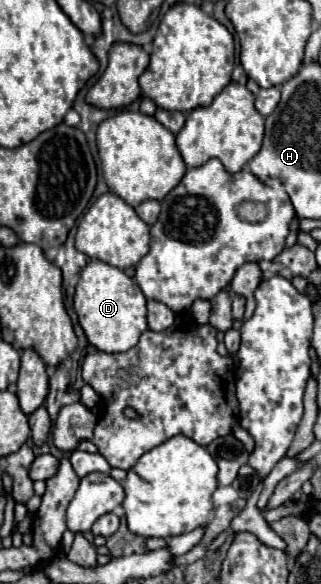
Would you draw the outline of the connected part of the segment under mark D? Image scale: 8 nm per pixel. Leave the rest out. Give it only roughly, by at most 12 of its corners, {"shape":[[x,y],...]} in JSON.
{"shape":[[99,259],[73,307],[89,343],[129,351],[147,329],[141,287]]}

